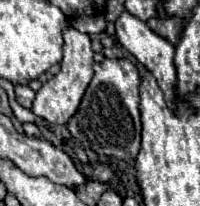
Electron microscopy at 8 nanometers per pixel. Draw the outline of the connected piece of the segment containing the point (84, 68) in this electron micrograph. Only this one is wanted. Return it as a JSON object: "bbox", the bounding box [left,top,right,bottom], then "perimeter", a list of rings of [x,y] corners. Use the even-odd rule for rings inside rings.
{"bbox":[32,27,94,125],"perimeter":[[[68,27],[64,31],[64,59],[62,59],[62,69],[56,77],[52,77],[50,81],[46,81],[42,85],[42,89],[36,93],[32,111],[36,117],[46,119],[52,125],[66,125],[72,115],[76,113],[80,99],[92,79],[92,63],[94,63],[94,51],[90,45],[90,37],[86,33],[80,33],[72,27]]]}

